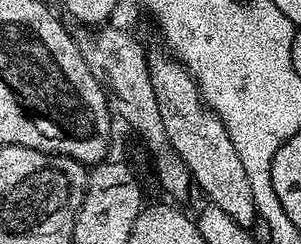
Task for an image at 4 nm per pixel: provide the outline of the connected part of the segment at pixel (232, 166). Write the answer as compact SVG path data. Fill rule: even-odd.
M149 53L147 57L150 85L154 88L154 100L158 102L158 113L169 144L182 156L192 173L193 183L208 194L207 201L211 205L222 208L239 226L255 227L258 215L254 192L250 192L250 180L246 180L246 168L242 168L242 160L238 160L234 140L230 140L222 120L204 103L200 86L192 79L191 72L175 57L164 54Z

